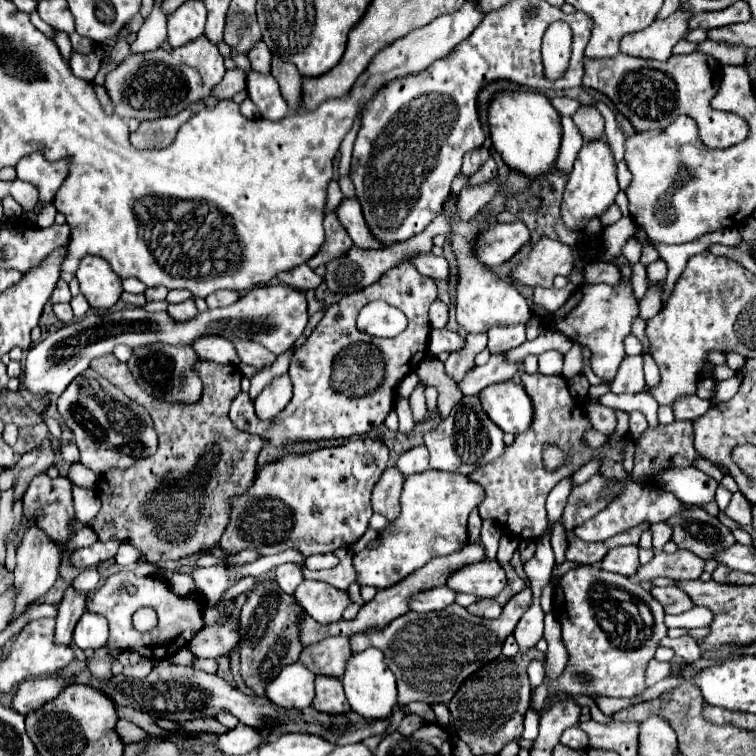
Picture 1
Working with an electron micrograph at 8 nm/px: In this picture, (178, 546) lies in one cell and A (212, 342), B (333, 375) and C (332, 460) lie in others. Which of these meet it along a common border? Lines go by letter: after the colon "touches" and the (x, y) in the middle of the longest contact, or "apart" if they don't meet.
A: touches (219, 363)
B: touches (238, 427)
C: touches (232, 506)

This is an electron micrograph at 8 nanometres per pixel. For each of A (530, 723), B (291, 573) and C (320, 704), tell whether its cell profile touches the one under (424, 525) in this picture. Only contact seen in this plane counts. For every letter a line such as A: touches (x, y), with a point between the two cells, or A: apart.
A: apart
B: apart
C: apart

